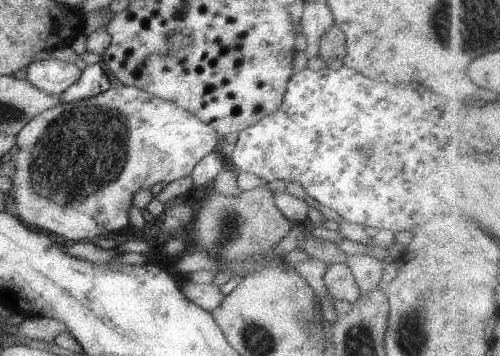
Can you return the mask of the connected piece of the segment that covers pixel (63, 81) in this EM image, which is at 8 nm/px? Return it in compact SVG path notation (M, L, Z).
M58 59L31 61L25 67L25 80L37 90L60 95L81 74L75 64Z

